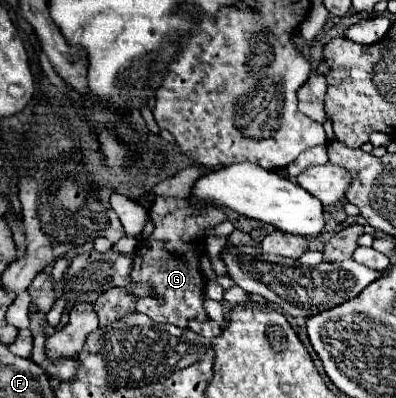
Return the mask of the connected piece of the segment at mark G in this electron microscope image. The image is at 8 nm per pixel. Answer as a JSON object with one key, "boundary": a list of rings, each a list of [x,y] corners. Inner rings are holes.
{"boundary":[[[158,196],[150,208],[150,218],[154,222],[154,232],[148,238],[148,242],[142,242],[142,246],[134,252],[134,268],[132,268],[132,280],[134,282],[148,282],[156,296],[134,300],[130,292],[124,288],[114,288],[94,302],[94,310],[98,314],[100,326],[106,326],[114,320],[120,320],[122,316],[130,312],[142,312],[150,316],[154,322],[168,322],[178,328],[186,328],[188,320],[208,320],[202,296],[204,296],[204,278],[200,272],[200,246],[194,240],[194,236],[202,234],[204,230],[216,226],[224,212],[216,206],[206,206],[204,210],[196,212],[190,208],[192,202],[180,200],[180,198],[162,198]],[[158,298],[162,298],[162,304],[158,304]]]}

